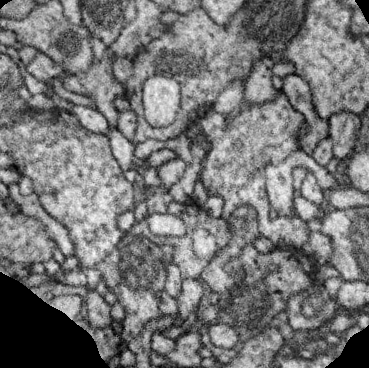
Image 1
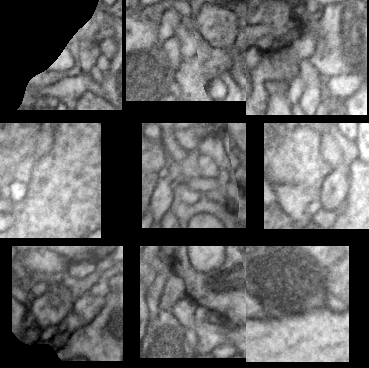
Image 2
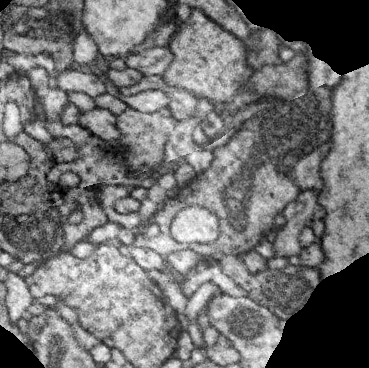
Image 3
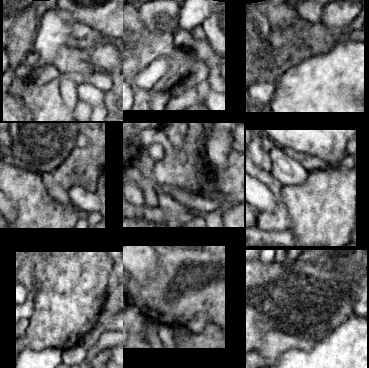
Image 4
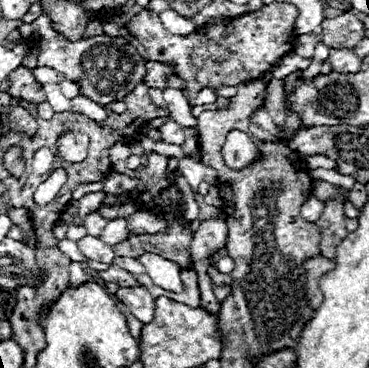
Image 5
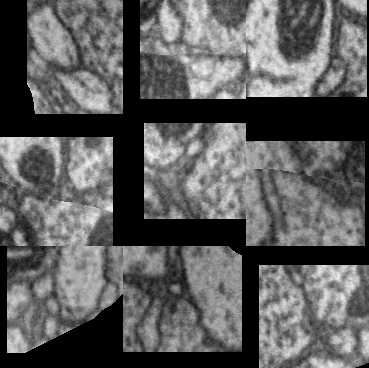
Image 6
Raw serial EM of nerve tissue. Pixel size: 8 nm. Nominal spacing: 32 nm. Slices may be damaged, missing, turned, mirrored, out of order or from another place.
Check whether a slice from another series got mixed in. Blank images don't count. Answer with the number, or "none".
6

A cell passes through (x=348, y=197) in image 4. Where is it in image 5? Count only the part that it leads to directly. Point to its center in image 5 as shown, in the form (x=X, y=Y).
(x=178, y=339)

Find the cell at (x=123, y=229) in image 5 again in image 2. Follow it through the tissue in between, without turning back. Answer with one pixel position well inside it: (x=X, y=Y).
(x=296, y=88)

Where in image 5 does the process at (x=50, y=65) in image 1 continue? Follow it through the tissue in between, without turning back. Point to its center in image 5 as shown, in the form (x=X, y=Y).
(x=345, y=60)

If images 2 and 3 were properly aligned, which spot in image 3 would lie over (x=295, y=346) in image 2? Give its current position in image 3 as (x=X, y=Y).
(x=359, y=131)

